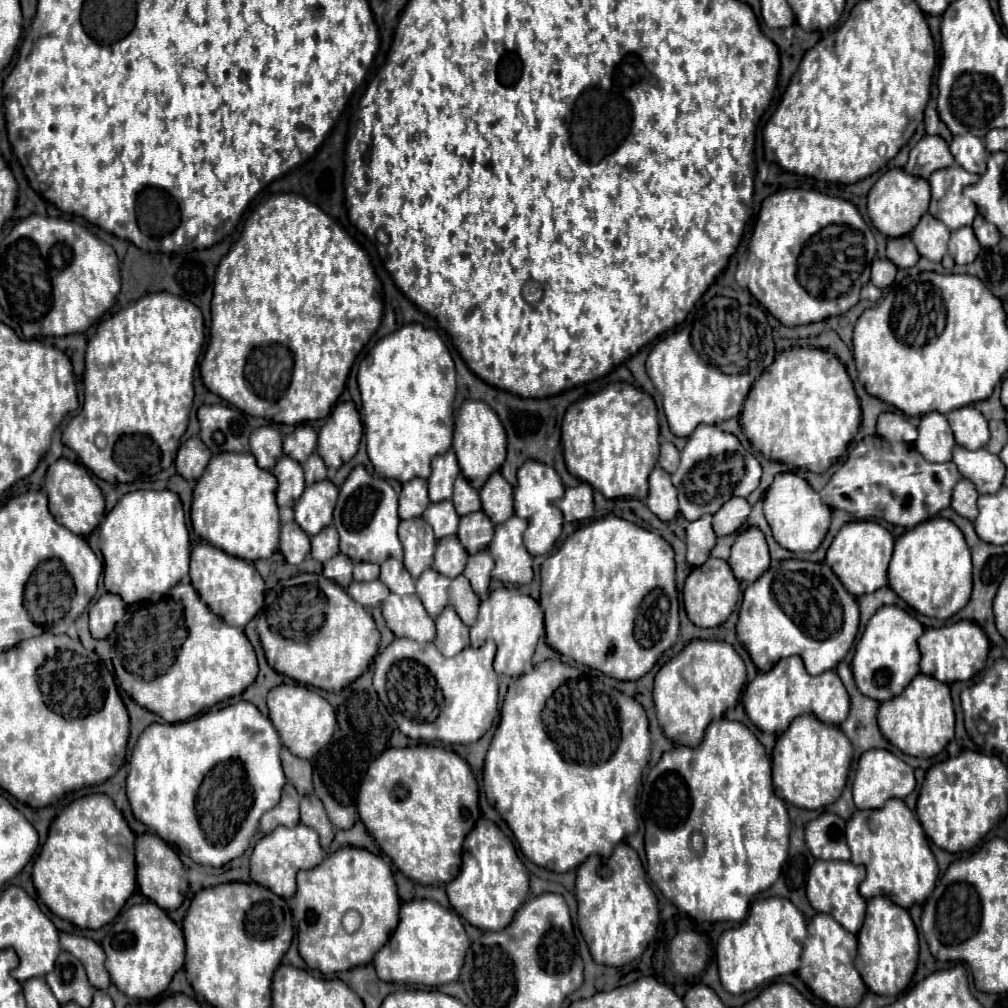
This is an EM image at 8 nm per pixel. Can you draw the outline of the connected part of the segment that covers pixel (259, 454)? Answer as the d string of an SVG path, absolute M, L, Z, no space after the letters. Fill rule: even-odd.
M261 426L251 434L251 454L257 458L257 464L263 470L271 470L281 458L281 434L271 426Z

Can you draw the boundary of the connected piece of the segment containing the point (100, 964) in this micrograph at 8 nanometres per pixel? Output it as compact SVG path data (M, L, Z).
M61 932L61 948L67 950L69 954L73 954L77 960L81 960L93 988L97 988L97 990L109 988L111 980L105 970L105 952L101 950L101 946L97 942L83 938L83 936Z

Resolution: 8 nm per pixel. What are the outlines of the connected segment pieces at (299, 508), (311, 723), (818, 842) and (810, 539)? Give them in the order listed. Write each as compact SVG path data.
M315 482L305 488L305 494L297 500L295 506L295 522L305 530L305 534L319 534L333 520L333 510L337 504L339 488L331 482Z
M289 684L277 686L267 696L267 708L269 708L269 718L281 736L281 742L291 750L291 754L309 760L323 746L331 742L337 724L333 706L311 688L289 686Z
M823 812L807 824L805 842L815 858L849 860L851 856L845 844L845 820L831 812Z
M781 472L775 476L775 482L769 486L763 500L763 514L771 526L775 542L791 552L815 552L831 522L831 510L821 502L819 494L807 484L805 478L793 472Z

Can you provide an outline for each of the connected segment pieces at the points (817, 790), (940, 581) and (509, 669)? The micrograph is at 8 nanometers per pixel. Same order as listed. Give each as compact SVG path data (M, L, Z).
M811 714L795 718L789 730L777 738L777 744L773 748L775 794L785 802L807 810L817 810L833 804L847 784L851 754L851 742L849 738L845 738L845 734L841 734L837 726L823 724Z
M929 518L907 530L894 544L889 588L923 616L947 620L969 602L973 587L971 551L961 530L945 518Z
M499 588L489 594L479 606L479 618L471 626L471 646L481 648L485 640L495 640L497 654L495 654L495 672L505 676L521 676L535 652L537 640L543 634L543 612L539 604L531 598L521 594L515 588Z

